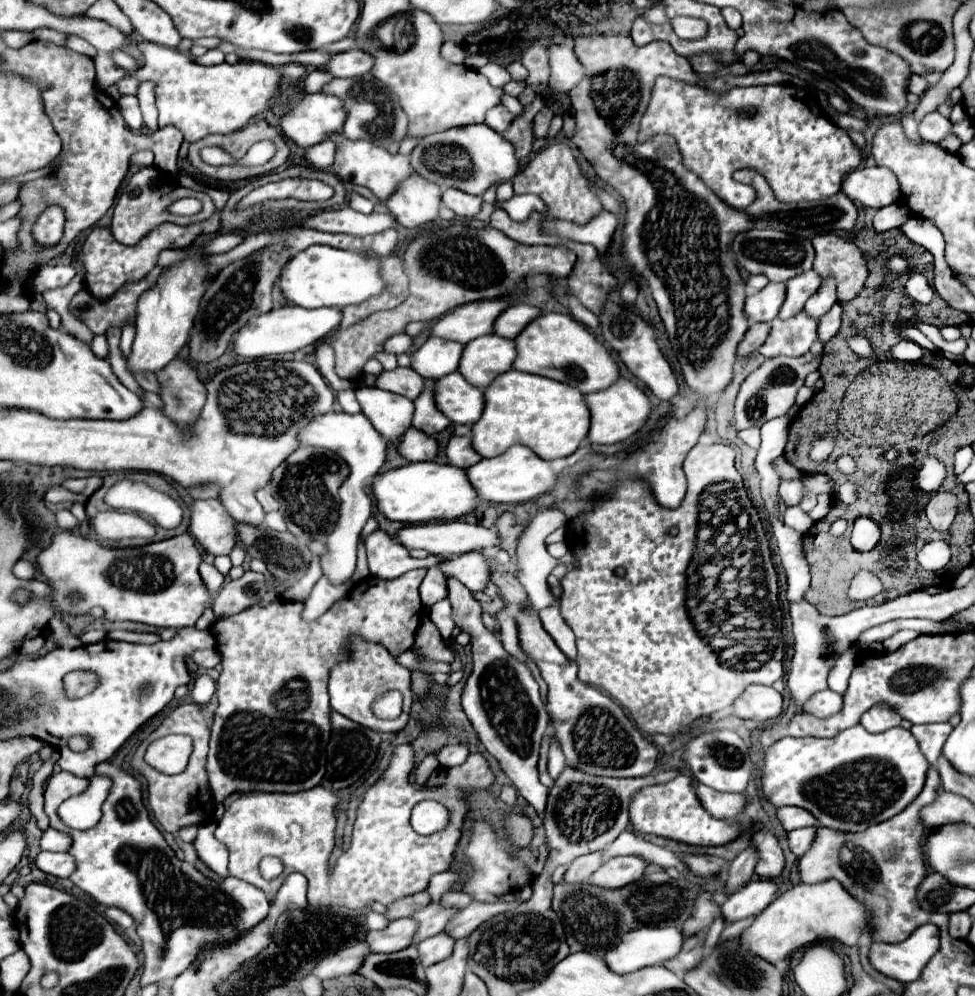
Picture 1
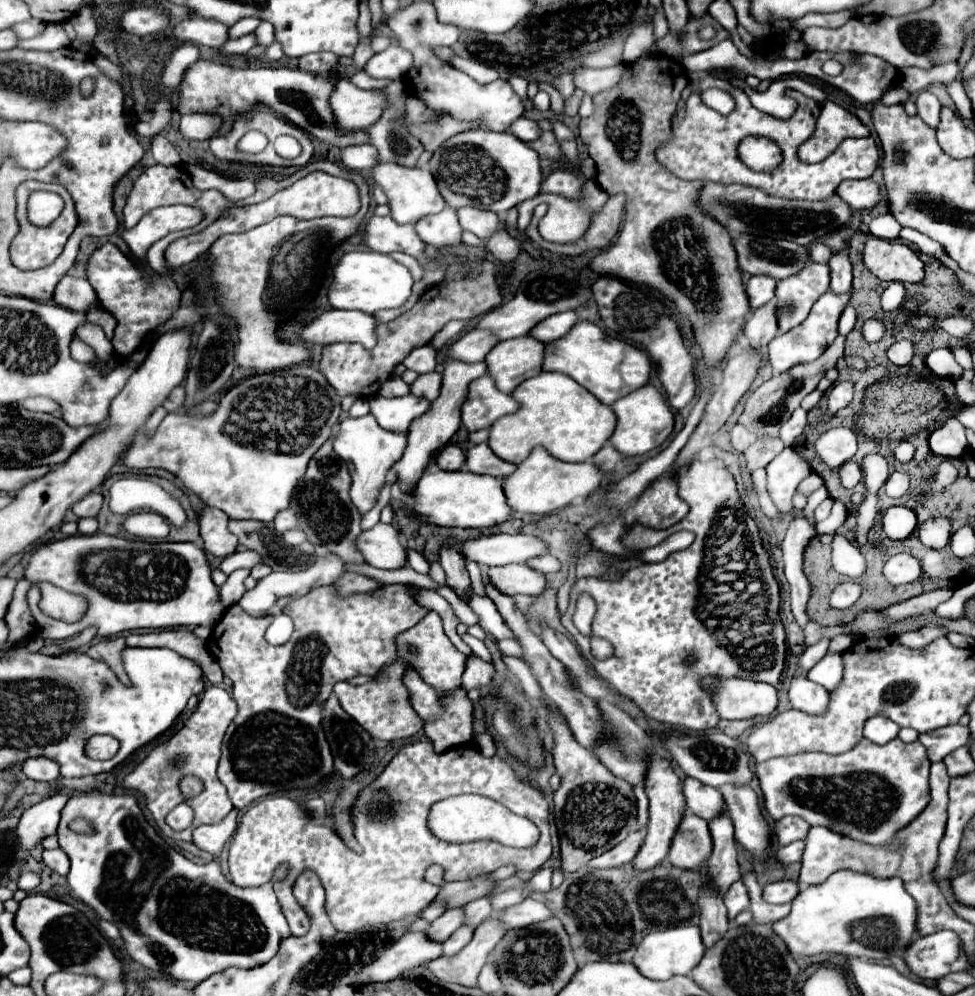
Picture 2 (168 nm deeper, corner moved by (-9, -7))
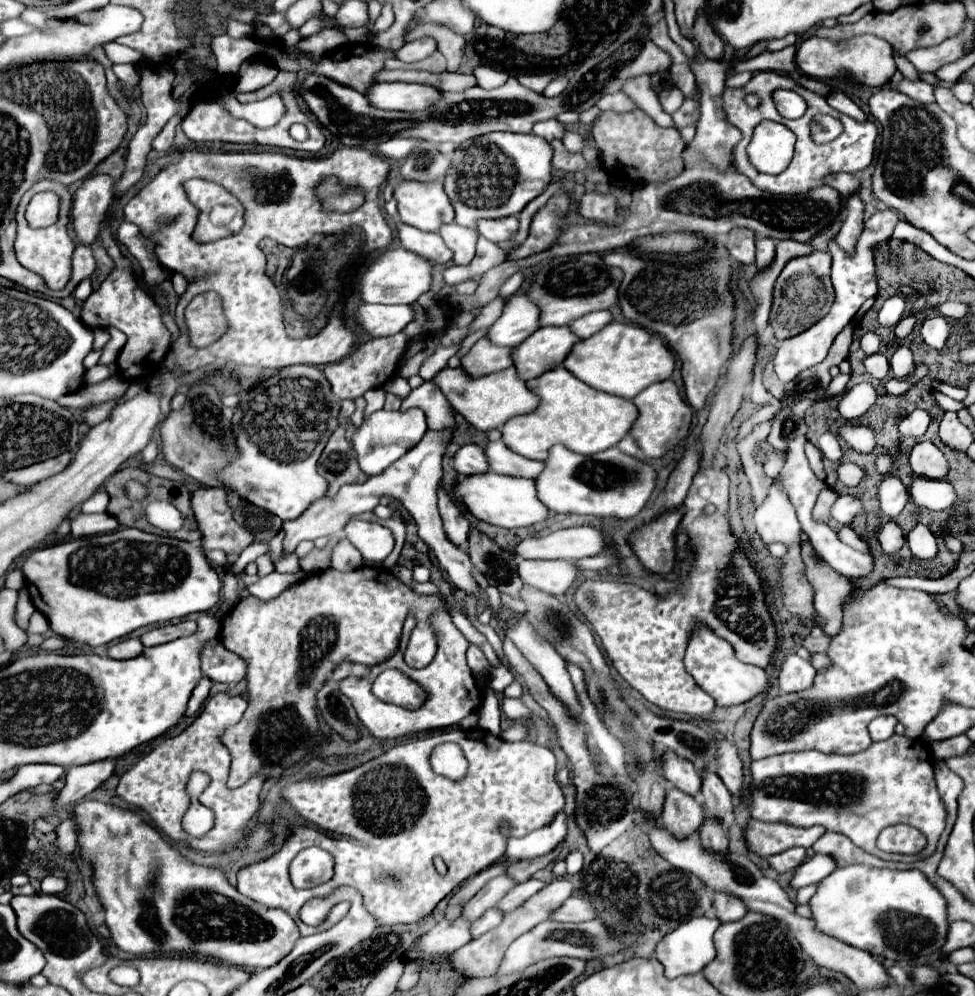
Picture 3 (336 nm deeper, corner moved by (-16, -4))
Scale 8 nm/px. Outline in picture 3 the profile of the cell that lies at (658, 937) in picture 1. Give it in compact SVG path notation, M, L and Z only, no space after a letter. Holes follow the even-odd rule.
M694 917L686 923L682 923L676 931L668 933L656 947L654 957L662 963L664 967L664 975L668 979L676 979L680 975L690 975L690 973L698 973L702 971L702 967L706 963L710 963L716 957L716 949L712 943L712 935L714 931L720 927L718 919L710 919L710 917Z

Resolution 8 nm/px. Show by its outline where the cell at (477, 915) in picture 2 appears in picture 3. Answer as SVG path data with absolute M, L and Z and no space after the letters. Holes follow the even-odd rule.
M528 879L520 885L516 885L512 891L508 891L508 895L504 895L504 899L500 899L500 903L496 905L496 909L508 913L508 911L514 911L516 907L520 907L530 895L534 895L536 891L540 891L546 883L542 881L536 881L536 879Z

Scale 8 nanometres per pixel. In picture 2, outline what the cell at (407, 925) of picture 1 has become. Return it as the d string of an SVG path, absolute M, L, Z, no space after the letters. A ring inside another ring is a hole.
M451 908L431 924L427 934L429 934L429 938L433 936L433 938L441 938L441 942L445 942L461 924L465 924L465 910L463 908Z

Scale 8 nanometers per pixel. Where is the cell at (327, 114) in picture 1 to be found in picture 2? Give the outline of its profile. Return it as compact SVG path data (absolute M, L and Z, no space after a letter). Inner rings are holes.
M339 78L331 106L345 130L359 130L377 122L389 104L385 90L361 90L347 78Z

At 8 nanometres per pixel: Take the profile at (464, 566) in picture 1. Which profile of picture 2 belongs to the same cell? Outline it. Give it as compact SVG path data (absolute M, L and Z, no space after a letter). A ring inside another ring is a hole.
M509 564L509 566L495 566L489 568L489 580L509 596L527 594L539 596L547 588L547 580L541 572L529 568L527 564Z

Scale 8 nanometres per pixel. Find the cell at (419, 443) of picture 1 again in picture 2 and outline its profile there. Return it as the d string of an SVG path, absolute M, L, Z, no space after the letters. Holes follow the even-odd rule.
M447 444L439 454L437 454L437 466L441 470L457 472L465 466L465 452L457 444Z

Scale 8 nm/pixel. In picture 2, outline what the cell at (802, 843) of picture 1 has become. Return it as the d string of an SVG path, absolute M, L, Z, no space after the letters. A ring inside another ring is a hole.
M793 842L789 846L783 846L779 848L779 852L775 854L775 860L789 866L793 862L799 862L801 860L801 854L803 854L803 848L805 848L805 842Z

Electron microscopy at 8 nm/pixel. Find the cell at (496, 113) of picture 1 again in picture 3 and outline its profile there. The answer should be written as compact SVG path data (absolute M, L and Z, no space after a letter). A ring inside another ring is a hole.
M548 119L548 121L540 121L534 125L532 129L534 135L538 137L544 137L546 141L552 141L552 139L560 139L562 133L564 133L564 125L556 119Z

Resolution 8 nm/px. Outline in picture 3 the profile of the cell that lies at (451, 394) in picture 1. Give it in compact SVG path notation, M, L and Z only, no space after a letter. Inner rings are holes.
M446 367L433 378L433 382L440 388L444 397L450 401L454 411L460 413L466 421L470 421L478 431L500 429L510 417L530 413L538 405L538 397L530 393L526 383L516 377L514 367L508 367L506 371L490 373L480 379L468 377L464 371L460 371L460 367Z

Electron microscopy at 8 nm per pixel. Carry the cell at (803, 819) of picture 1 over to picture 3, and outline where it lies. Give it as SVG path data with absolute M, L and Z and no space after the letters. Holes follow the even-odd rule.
M750 821L746 833L746 847L748 851L770 857L782 853L790 847L812 847L826 829L820 825L812 827L790 827L788 823L760 823Z

